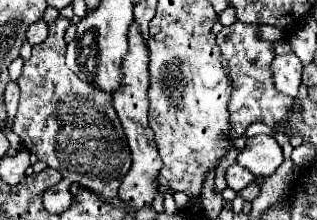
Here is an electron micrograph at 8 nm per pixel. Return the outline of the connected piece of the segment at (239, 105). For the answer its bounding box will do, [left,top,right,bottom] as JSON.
[217,21,293,139]

